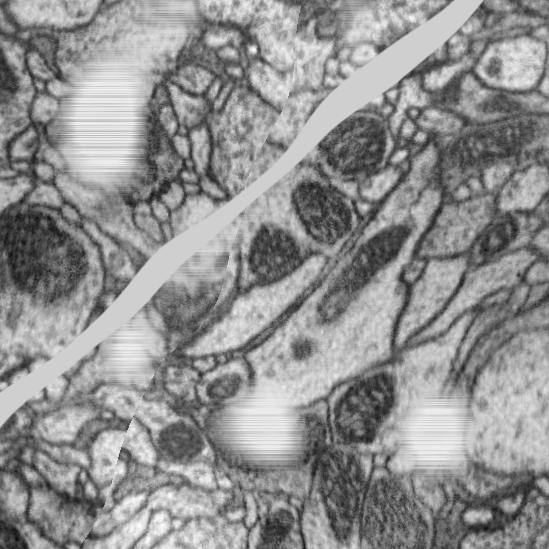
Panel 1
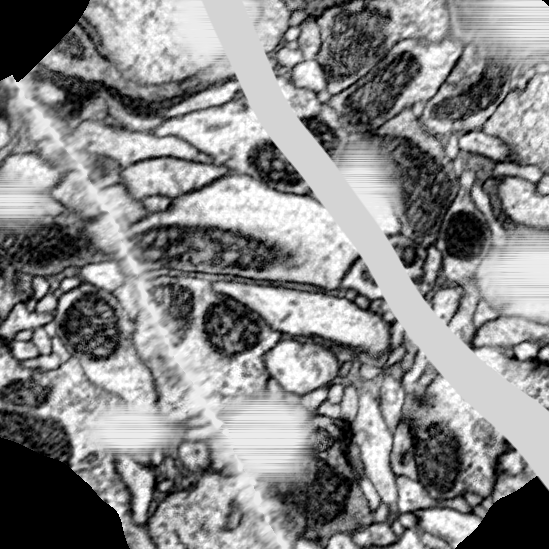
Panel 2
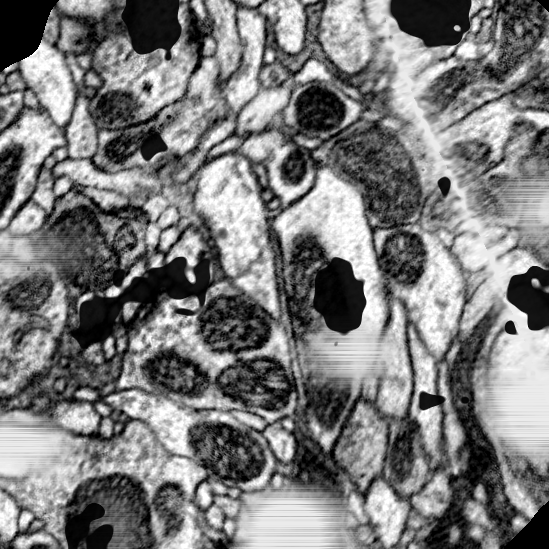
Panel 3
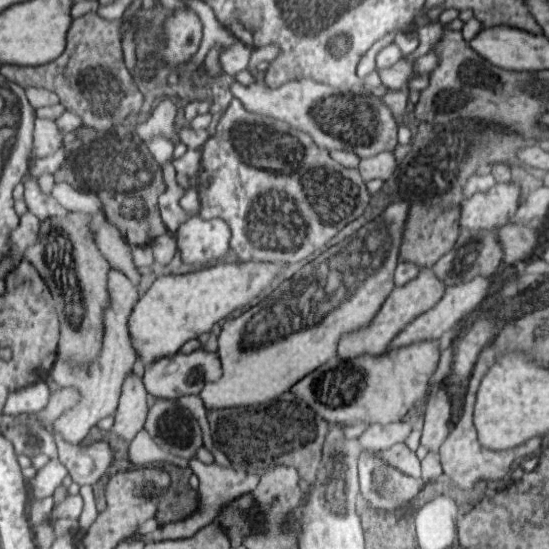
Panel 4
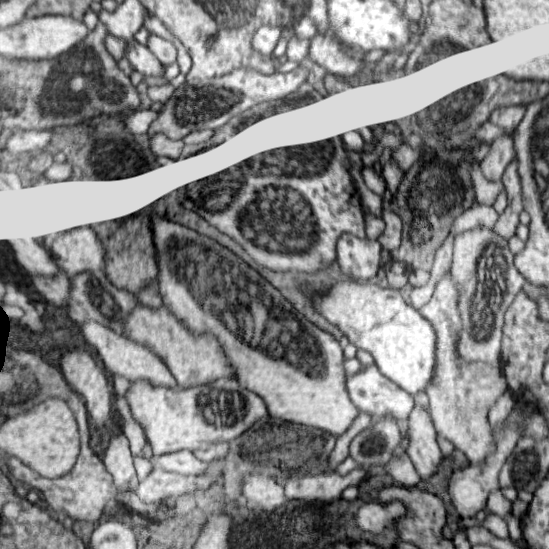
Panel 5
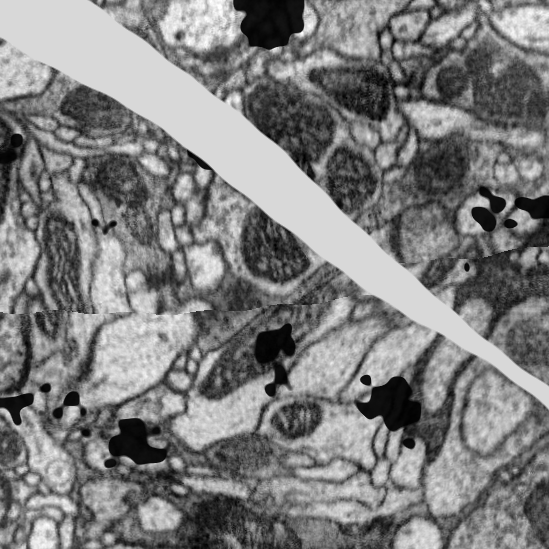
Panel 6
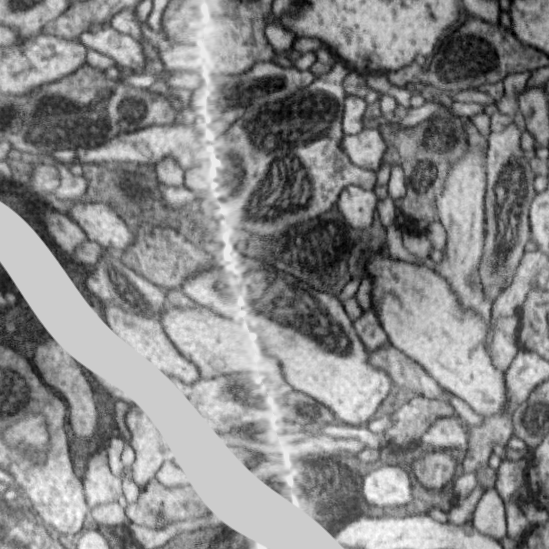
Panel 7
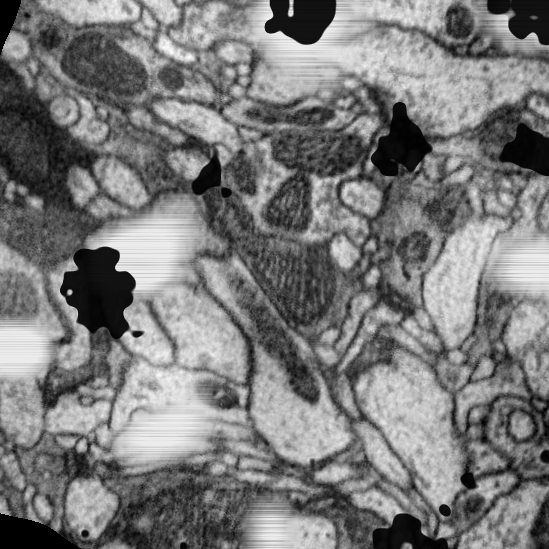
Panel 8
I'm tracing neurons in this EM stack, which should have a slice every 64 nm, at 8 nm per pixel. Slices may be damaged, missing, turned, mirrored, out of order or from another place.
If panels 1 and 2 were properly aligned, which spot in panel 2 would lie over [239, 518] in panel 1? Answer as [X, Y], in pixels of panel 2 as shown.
[482, 135]

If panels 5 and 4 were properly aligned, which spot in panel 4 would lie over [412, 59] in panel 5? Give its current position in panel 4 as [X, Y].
[128, 81]

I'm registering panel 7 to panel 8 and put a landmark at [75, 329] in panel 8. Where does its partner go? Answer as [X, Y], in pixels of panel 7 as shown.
[78, 401]

